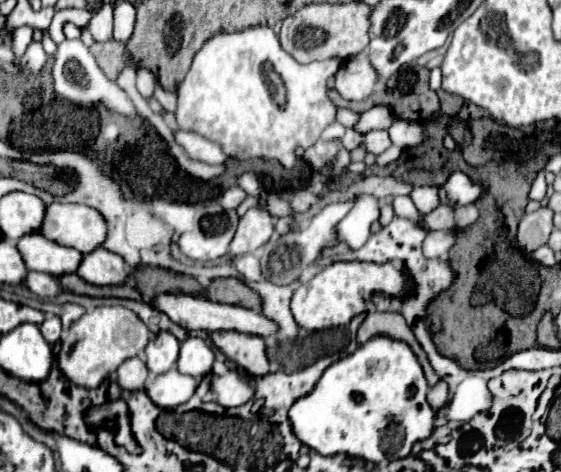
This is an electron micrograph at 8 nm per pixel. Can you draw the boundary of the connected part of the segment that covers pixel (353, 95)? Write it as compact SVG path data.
M358 53L348 57L340 71L336 73L336 91L342 99L348 101L362 101L366 99L376 87L376 71L370 65L366 53Z

